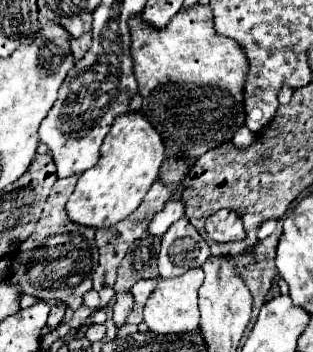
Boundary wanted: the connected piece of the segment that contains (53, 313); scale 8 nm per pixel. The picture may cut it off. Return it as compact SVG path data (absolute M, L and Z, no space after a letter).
M46 301L46 303L50 305L50 317L48 317L48 327L56 329L56 327L58 327L58 323L62 321L62 317L64 317L64 311L66 311L66 307L64 307L64 303L60 303L60 301Z

